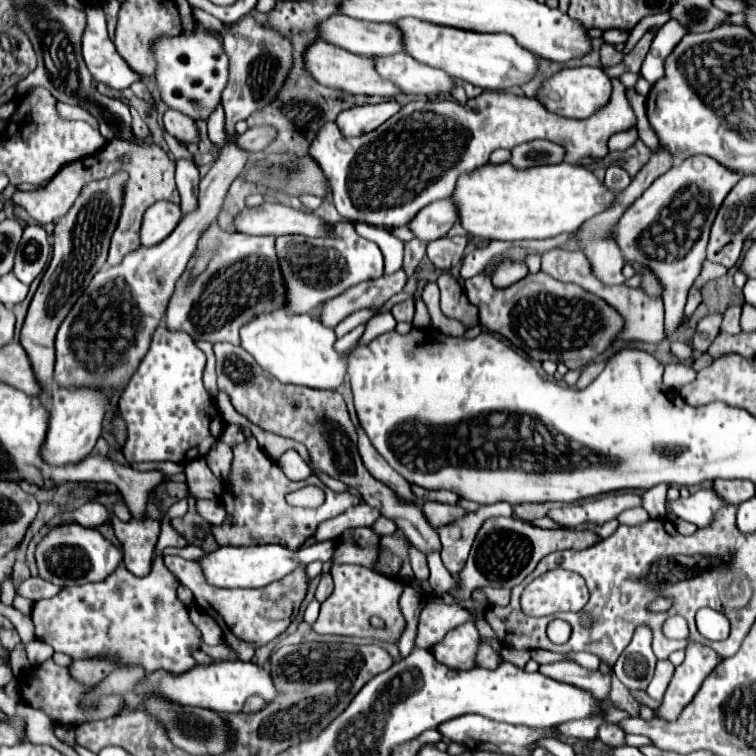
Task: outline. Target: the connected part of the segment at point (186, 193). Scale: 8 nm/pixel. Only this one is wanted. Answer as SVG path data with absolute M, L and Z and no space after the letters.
M188 159L176 161L176 185L180 191L182 215L188 215L198 207L198 183L200 183L200 175L196 165Z

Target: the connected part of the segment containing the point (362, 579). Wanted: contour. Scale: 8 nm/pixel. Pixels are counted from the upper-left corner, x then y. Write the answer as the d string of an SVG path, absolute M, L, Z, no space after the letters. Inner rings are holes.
M334 565L330 573L334 579L334 593L322 603L320 617L312 625L312 629L316 633L326 633L326 635L350 635L350 637L398 643L400 635L406 629L406 619L398 605L400 595L406 587L406 581L400 577L386 577L386 575L374 573L368 567L360 567L360 565ZM372 615L384 619L386 627L384 629L370 627L368 619Z

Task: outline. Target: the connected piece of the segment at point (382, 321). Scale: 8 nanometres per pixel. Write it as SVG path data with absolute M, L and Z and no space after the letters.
M378 313L378 315L374 315L374 317L366 323L366 331L364 331L360 343L366 345L366 343L370 343L374 337L378 337L378 335L382 335L382 333L394 331L395 327L396 319L394 319L390 313Z

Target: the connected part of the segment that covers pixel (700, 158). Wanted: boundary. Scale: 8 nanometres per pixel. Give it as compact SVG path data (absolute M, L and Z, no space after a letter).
M694 155L660 175L652 187L620 217L616 225L616 241L626 261L648 265L664 285L664 335L670 339L678 327L686 305L686 293L702 261L706 259L706 243L710 237L710 223L722 199L738 183L742 173L724 167L708 155Z

